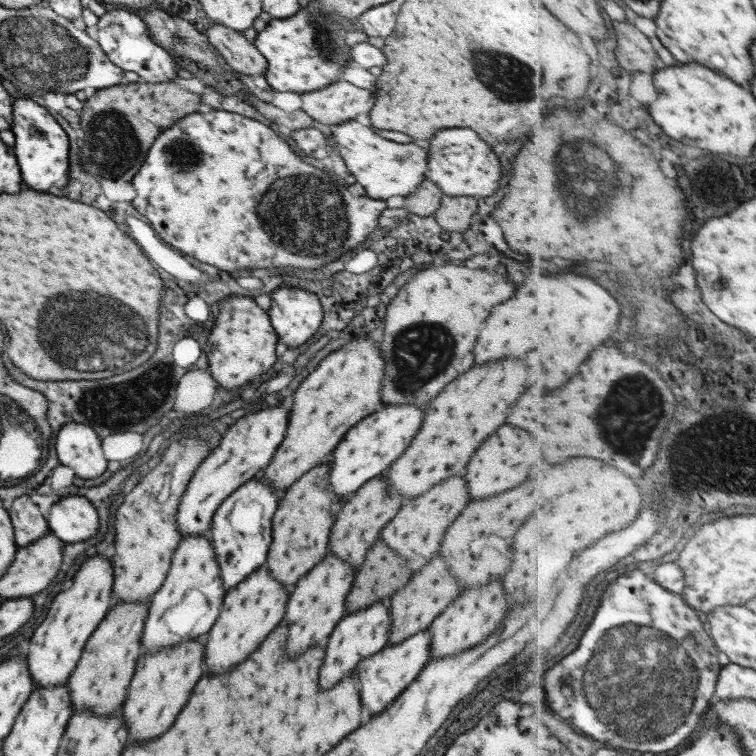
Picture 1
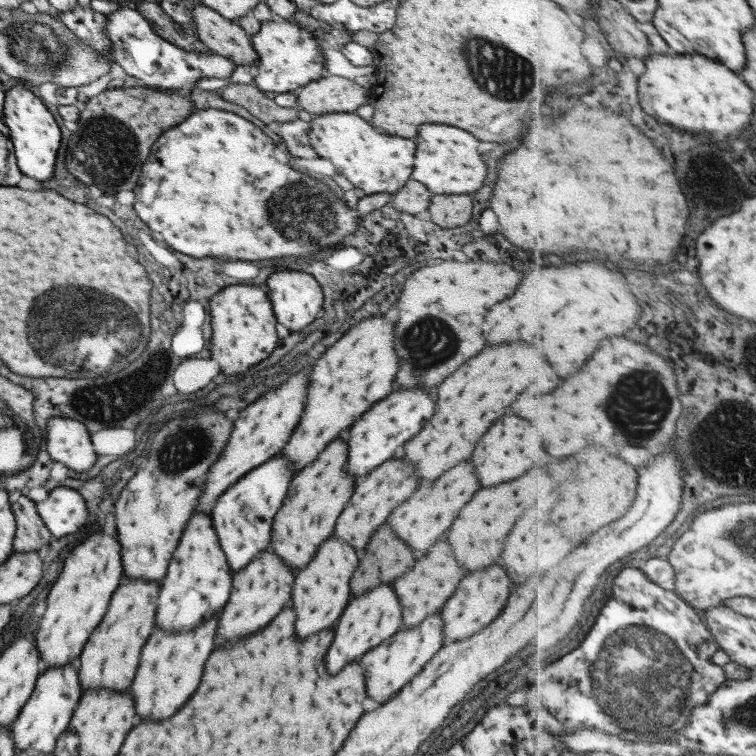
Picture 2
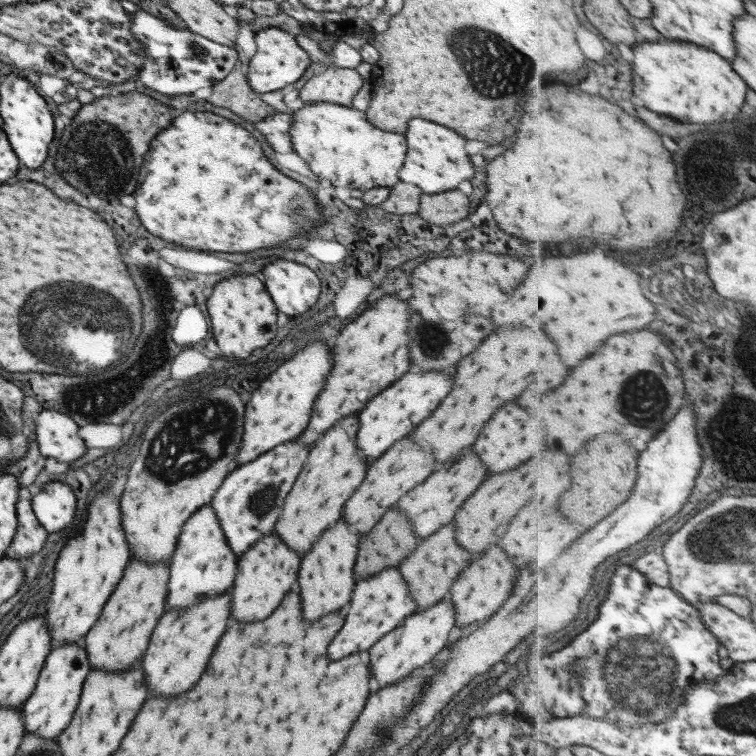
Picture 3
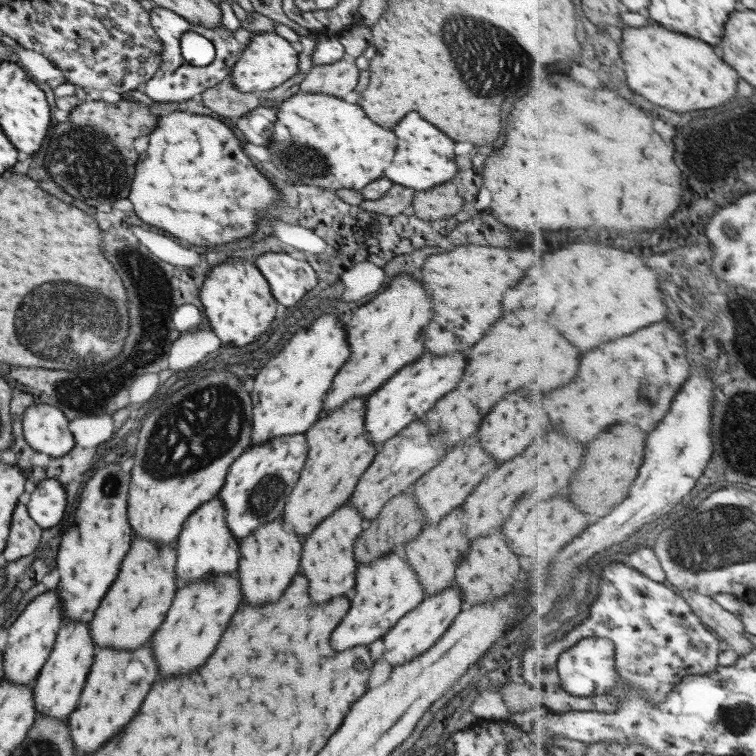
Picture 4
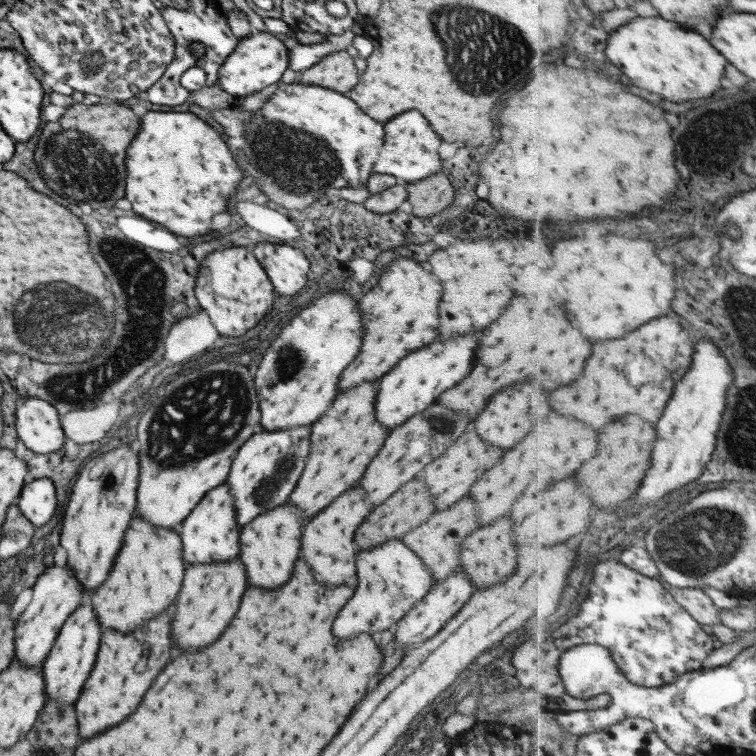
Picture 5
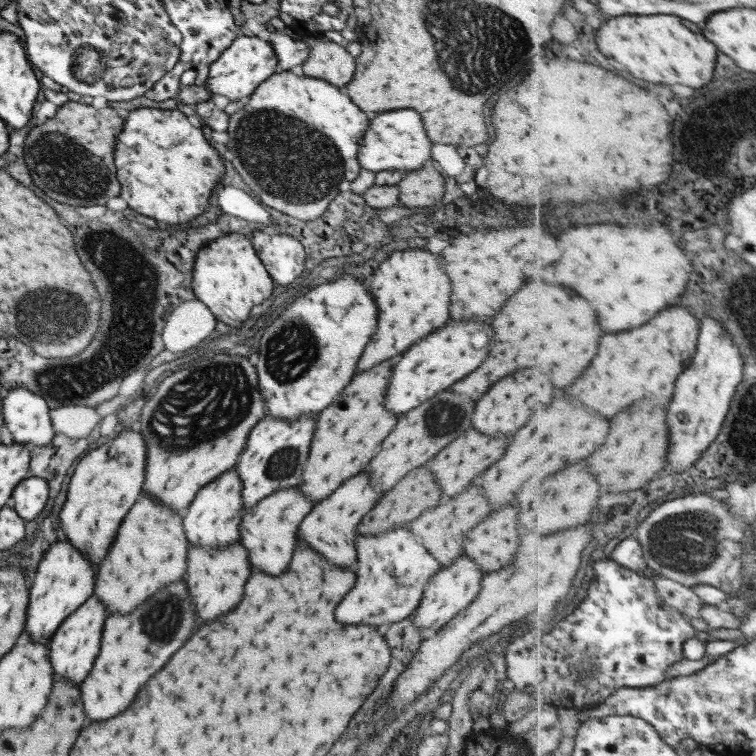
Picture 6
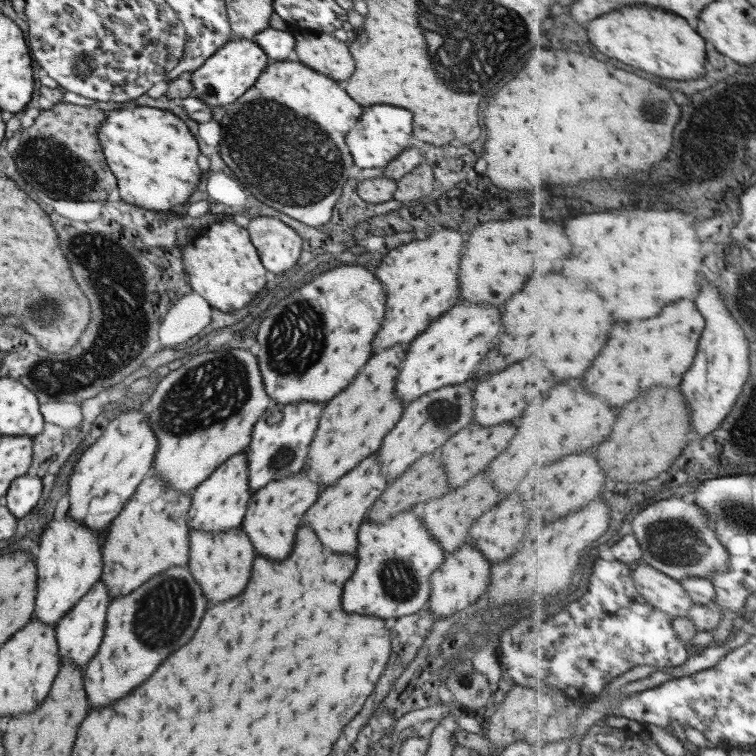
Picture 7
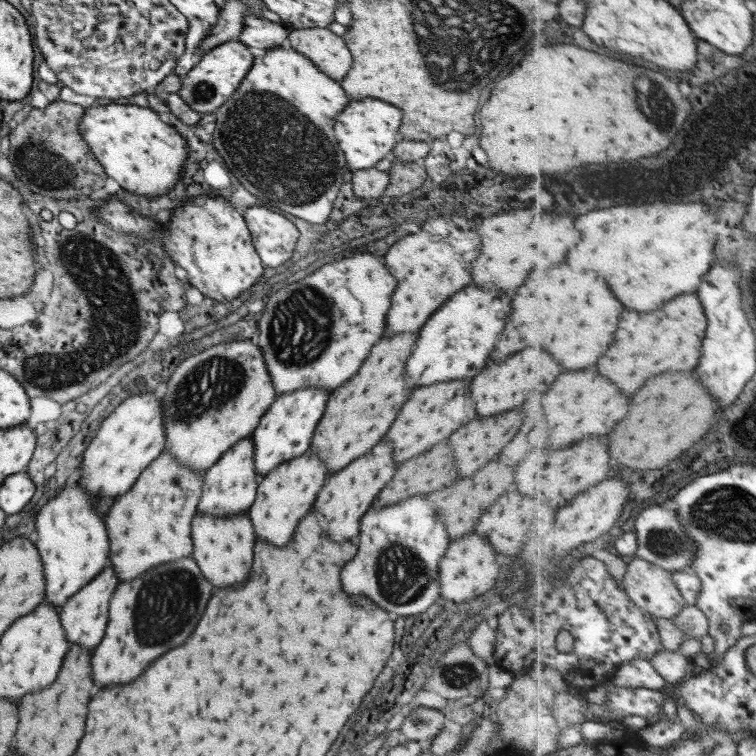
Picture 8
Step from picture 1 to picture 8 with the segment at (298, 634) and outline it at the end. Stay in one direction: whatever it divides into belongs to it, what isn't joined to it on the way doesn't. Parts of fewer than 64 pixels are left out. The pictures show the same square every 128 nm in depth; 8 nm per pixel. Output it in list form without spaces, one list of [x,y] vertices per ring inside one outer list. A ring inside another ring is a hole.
[[[382,440],[378,446],[374,446],[370,452],[366,452],[366,456],[352,460],[352,464],[348,464],[348,468],[344,468],[342,472],[328,478],[328,482],[324,484],[324,488],[318,494],[314,508],[328,520],[326,532],[332,540],[344,542],[344,540],[352,540],[354,536],[358,536],[361,519],[376,502],[378,493],[386,486],[386,482],[394,476],[394,470],[396,470],[396,464],[392,458],[392,448],[386,440]]]

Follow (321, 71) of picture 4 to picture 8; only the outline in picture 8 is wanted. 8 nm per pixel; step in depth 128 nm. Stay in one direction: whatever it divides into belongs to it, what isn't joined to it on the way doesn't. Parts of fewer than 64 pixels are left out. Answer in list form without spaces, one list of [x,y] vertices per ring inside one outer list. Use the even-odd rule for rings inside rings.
[[[328,27],[290,29],[287,39],[292,49],[307,56],[332,80],[340,81],[350,71],[352,53],[343,38]]]

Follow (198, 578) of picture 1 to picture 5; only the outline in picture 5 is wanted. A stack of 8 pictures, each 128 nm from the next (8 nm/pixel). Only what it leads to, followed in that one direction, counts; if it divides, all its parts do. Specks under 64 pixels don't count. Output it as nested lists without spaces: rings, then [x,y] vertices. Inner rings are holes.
[[[222,483],[209,490],[189,512],[178,529],[186,566],[192,563],[225,563],[240,554],[239,528],[236,526],[235,498],[229,484]]]

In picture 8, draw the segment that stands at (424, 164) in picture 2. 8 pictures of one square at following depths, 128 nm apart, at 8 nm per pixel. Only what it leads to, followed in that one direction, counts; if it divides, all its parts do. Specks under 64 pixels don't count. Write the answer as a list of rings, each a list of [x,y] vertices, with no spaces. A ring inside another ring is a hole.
[[[366,98],[366,100],[350,100],[350,104],[337,114],[334,134],[339,147],[344,153],[349,169],[363,170],[374,168],[378,160],[391,156],[395,147],[396,133],[402,120],[402,112],[386,102]]]

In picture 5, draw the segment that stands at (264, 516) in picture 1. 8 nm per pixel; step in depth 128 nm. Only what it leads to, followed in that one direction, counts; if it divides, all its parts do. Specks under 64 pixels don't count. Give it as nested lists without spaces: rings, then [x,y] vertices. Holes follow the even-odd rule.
[[[311,425],[281,431],[261,429],[238,449],[232,461],[227,483],[235,498],[236,526],[239,529],[250,524],[263,512],[289,500],[290,492],[296,488],[296,482],[302,476],[310,450],[310,437]]]

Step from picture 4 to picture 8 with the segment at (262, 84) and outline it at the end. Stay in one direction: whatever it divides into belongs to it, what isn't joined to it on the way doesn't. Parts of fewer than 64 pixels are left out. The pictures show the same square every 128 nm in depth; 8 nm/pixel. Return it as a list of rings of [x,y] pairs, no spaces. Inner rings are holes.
[[[230,40],[202,54],[196,66],[180,76],[182,86],[177,93],[192,110],[204,114],[214,113],[224,102],[228,102],[234,96],[234,91],[241,85],[242,79],[250,71],[252,64],[254,64],[254,54],[250,52],[250,49],[238,40]]]

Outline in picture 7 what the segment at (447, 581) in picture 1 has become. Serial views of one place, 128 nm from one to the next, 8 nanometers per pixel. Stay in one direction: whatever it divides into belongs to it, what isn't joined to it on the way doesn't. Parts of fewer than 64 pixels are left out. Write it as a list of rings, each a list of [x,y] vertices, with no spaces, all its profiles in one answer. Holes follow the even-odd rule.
[[[478,474],[474,476],[470,482],[466,482],[464,486],[456,488],[454,492],[450,494],[444,494],[442,498],[438,497],[432,500],[428,500],[428,506],[424,504],[422,508],[426,508],[424,512],[420,512],[420,520],[422,520],[422,526],[426,526],[426,530],[430,530],[429,534],[432,535],[442,546],[442,552],[446,550],[445,554],[454,553],[454,550],[458,550],[464,542],[466,542],[466,536],[474,524],[474,520],[478,516],[482,516],[488,508],[496,506],[496,502],[500,502],[504,498],[504,494],[500,490],[496,490],[488,480],[486,476]],[[430,508],[438,508],[438,512],[432,512]],[[444,510],[444,512],[442,512]],[[448,510],[448,512],[446,512]]]

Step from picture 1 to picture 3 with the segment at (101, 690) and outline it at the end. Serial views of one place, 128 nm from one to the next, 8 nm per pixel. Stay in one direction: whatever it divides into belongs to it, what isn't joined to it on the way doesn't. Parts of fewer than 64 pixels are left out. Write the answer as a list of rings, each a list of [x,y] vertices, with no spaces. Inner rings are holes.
[[[130,560],[118,586],[106,601],[100,618],[90,628],[82,647],[86,650],[94,669],[120,672],[130,668],[148,648],[154,626],[164,614],[166,592],[170,578],[169,562],[148,563]]]

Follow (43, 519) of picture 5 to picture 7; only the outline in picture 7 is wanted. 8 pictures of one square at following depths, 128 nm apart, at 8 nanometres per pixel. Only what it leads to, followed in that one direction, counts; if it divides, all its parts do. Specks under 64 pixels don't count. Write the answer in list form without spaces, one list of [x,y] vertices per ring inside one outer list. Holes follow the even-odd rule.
[[[26,473],[10,483],[5,494],[6,506],[17,520],[22,519],[32,508],[36,508],[42,493],[42,481]]]

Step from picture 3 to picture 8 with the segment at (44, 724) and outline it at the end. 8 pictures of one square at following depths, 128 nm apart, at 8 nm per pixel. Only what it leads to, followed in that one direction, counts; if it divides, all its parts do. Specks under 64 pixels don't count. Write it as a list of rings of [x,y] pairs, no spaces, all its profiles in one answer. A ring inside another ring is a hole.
[[[108,564],[90,584],[73,594],[60,608],[61,623],[70,644],[82,645],[84,650],[91,653],[100,644],[107,627],[109,600],[120,584],[116,575],[117,572],[112,568],[111,564]]]

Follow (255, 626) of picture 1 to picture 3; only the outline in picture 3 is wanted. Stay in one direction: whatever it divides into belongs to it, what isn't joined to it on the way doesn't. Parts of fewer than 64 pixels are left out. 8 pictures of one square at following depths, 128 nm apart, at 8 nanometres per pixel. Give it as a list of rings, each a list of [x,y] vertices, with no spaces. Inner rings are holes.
[[[276,534],[263,536],[249,551],[237,559],[234,585],[230,588],[232,599],[232,618],[240,622],[264,620],[282,602],[284,594],[292,591],[298,576],[301,557],[292,552]]]

